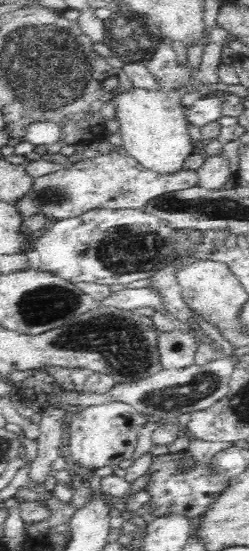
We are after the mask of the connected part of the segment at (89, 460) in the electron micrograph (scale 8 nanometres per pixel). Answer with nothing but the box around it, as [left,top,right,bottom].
[68,401,148,468]

